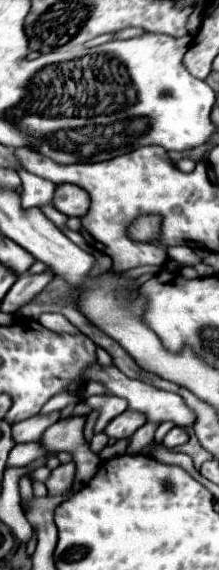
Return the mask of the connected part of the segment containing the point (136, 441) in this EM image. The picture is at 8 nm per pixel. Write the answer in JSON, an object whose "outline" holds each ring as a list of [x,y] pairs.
{"outline":[[[146,423],[142,429],[138,429],[132,437],[130,437],[130,445],[128,445],[128,453],[140,453],[142,447],[150,445],[154,441],[154,431],[156,431],[158,425],[154,423]]]}

